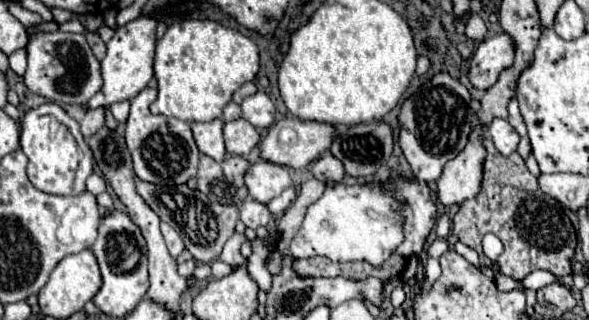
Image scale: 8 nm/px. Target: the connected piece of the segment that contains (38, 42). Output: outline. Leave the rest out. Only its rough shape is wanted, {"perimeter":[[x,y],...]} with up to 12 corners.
{"perimeter":[[31,32],[25,86],[85,106],[101,66],[79,34]]}

